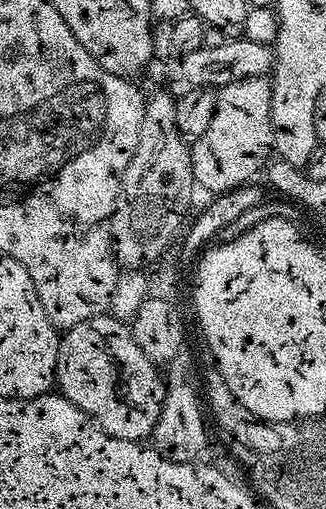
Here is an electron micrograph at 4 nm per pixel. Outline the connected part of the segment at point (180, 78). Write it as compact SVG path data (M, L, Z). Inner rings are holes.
M227 38L223 46L181 52L168 59L166 64L168 84L166 87L172 96L178 98L189 94L189 90L198 88L218 90L238 80L267 76L273 67L273 48L272 45L253 42L246 38Z

